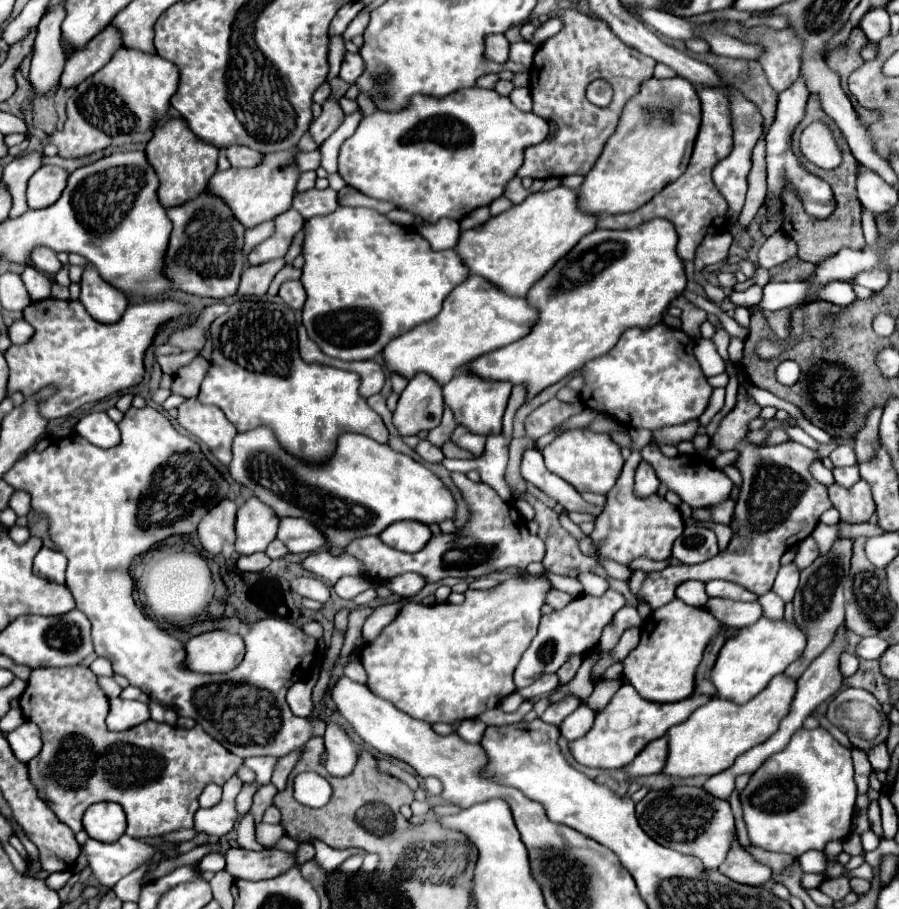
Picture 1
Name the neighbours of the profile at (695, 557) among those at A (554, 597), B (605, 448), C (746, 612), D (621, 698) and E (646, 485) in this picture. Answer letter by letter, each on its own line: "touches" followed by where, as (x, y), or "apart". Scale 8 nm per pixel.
A: apart
B: apart
C: apart
D: apart
E: apart

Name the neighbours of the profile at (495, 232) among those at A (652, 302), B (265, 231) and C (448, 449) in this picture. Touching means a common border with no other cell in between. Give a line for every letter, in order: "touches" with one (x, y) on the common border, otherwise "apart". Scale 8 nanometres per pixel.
A: touches (557, 261)
B: apart
C: apart

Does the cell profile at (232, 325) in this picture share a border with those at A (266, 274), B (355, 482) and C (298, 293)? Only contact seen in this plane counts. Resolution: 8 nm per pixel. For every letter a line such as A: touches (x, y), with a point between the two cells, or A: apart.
A: touches (250, 297)
B: touches (305, 460)
C: touches (288, 305)

